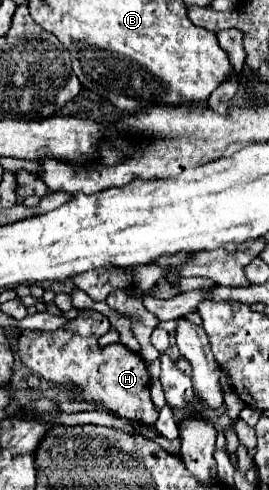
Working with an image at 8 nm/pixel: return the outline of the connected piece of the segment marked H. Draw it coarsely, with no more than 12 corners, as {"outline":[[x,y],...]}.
{"outline":[[78,310],[58,330],[24,330],[36,376],[76,386],[74,400],[152,426],[148,364]]}

